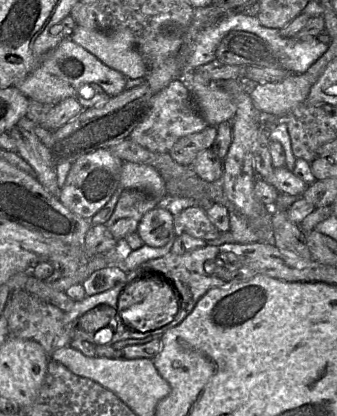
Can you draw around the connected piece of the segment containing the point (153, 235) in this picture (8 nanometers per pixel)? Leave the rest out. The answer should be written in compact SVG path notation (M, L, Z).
M158 205L144 214L136 233L144 244L155 248L163 247L176 237L174 216Z

